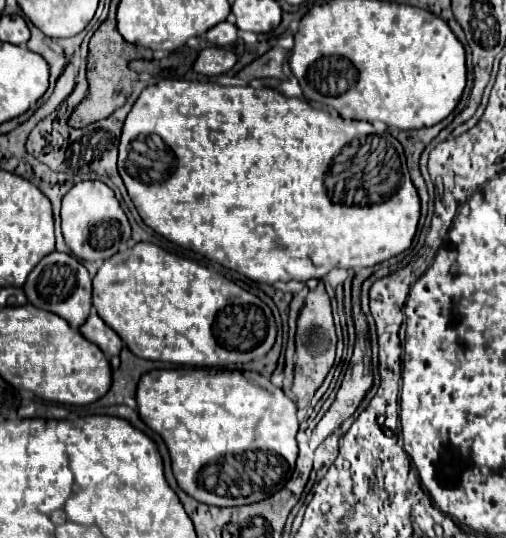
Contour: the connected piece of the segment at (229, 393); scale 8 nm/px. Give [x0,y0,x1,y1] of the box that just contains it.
[136,367,298,507]

